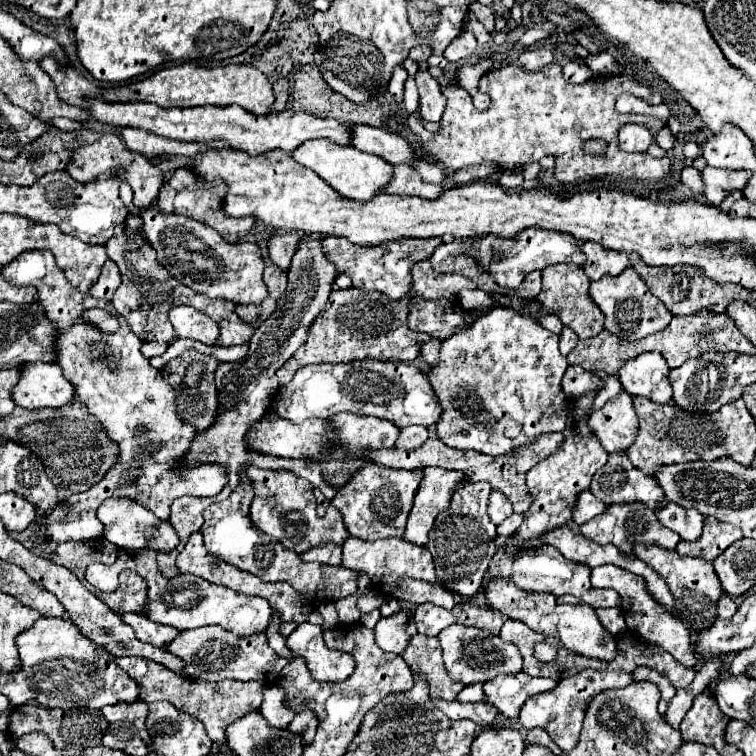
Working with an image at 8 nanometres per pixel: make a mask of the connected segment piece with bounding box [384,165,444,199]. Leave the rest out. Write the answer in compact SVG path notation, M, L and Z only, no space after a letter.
M396 165L392 181L384 189L384 193L418 195L422 199L438 199L442 191L444 191L444 185L432 185L422 181L422 177L416 173L416 169L412 169L412 165Z

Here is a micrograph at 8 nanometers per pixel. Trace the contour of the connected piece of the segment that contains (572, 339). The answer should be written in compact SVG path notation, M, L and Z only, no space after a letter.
M564 327L559 335L559 350L566 356L574 349L579 339L577 335L568 327Z

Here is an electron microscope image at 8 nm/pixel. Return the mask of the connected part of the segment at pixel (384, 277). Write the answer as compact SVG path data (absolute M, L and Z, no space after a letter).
M322 237L322 249L328 259L336 265L340 273L346 273L356 289L376 289L388 295L390 299L402 299L410 291L412 267L418 261L430 259L434 249L442 243L442 239L398 239L376 247L358 247L348 239L338 237Z

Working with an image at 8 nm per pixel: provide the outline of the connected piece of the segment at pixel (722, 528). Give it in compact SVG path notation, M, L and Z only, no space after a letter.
M716 517L704 519L704 533L694 543L678 543L676 551L688 557L702 557L706 561L714 561L724 549L728 549L734 541L742 539L742 531L738 527L718 521Z

